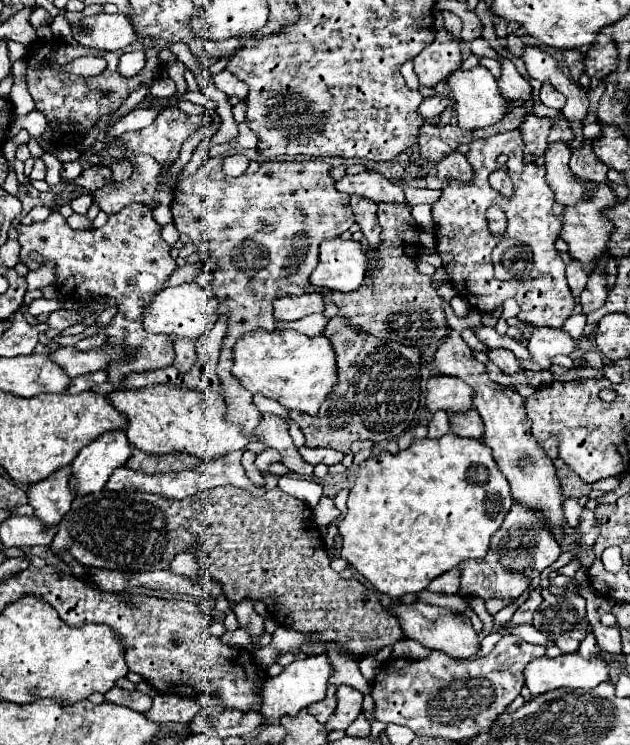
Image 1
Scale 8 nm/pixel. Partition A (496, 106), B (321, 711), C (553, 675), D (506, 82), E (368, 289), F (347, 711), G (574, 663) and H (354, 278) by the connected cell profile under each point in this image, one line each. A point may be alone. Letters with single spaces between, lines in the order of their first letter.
A
B
C G
D
E
F
H

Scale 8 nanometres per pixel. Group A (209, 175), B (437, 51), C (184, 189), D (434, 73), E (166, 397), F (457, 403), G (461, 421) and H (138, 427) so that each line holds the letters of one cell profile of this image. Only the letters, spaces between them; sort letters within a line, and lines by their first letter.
A C
B D
E H
F
G

